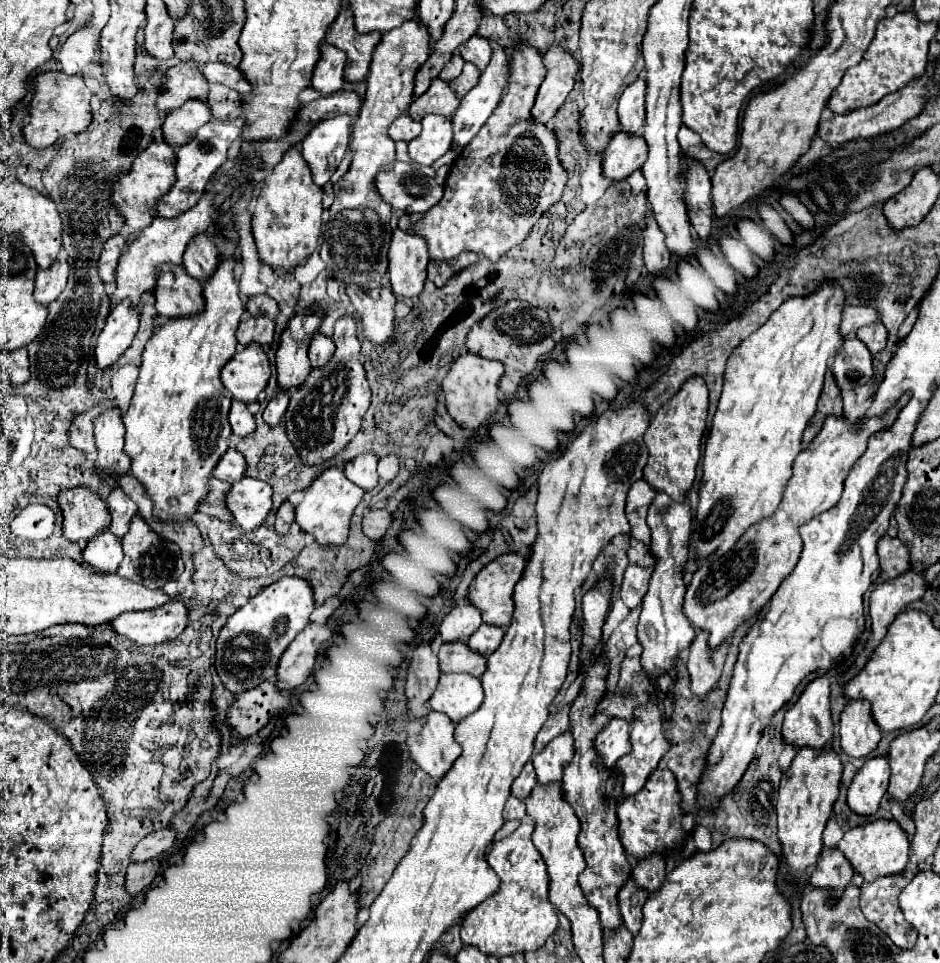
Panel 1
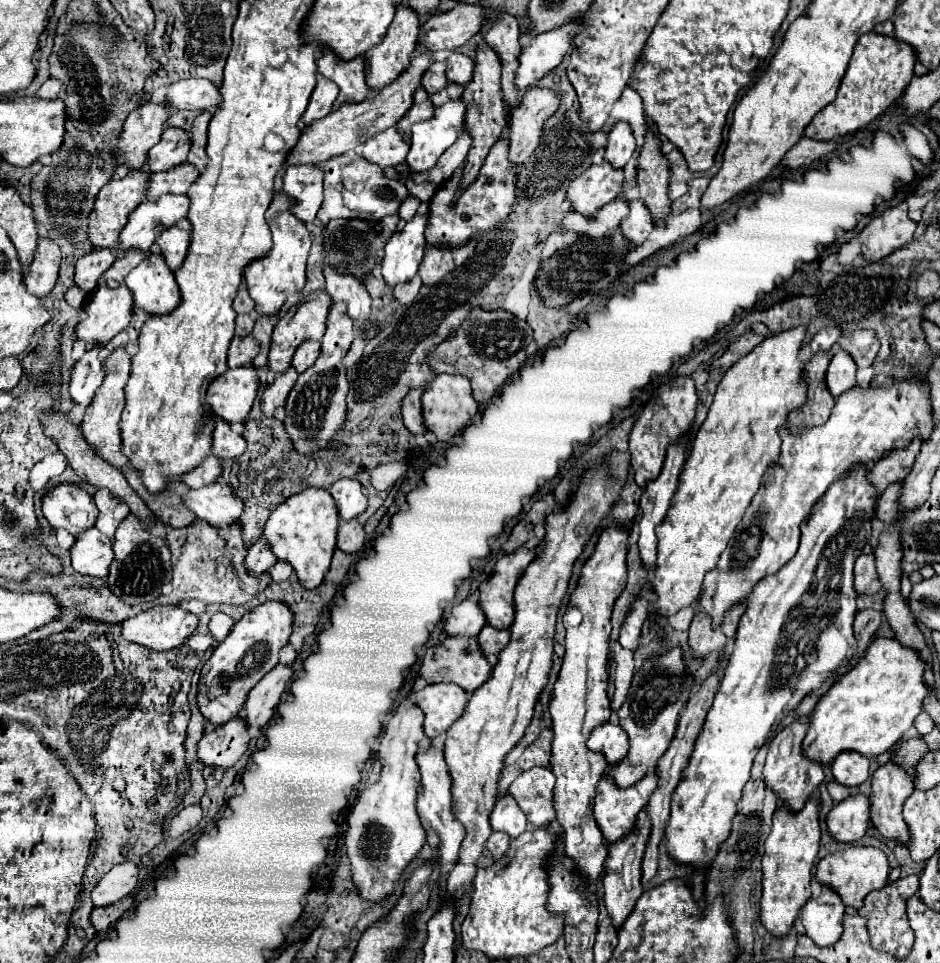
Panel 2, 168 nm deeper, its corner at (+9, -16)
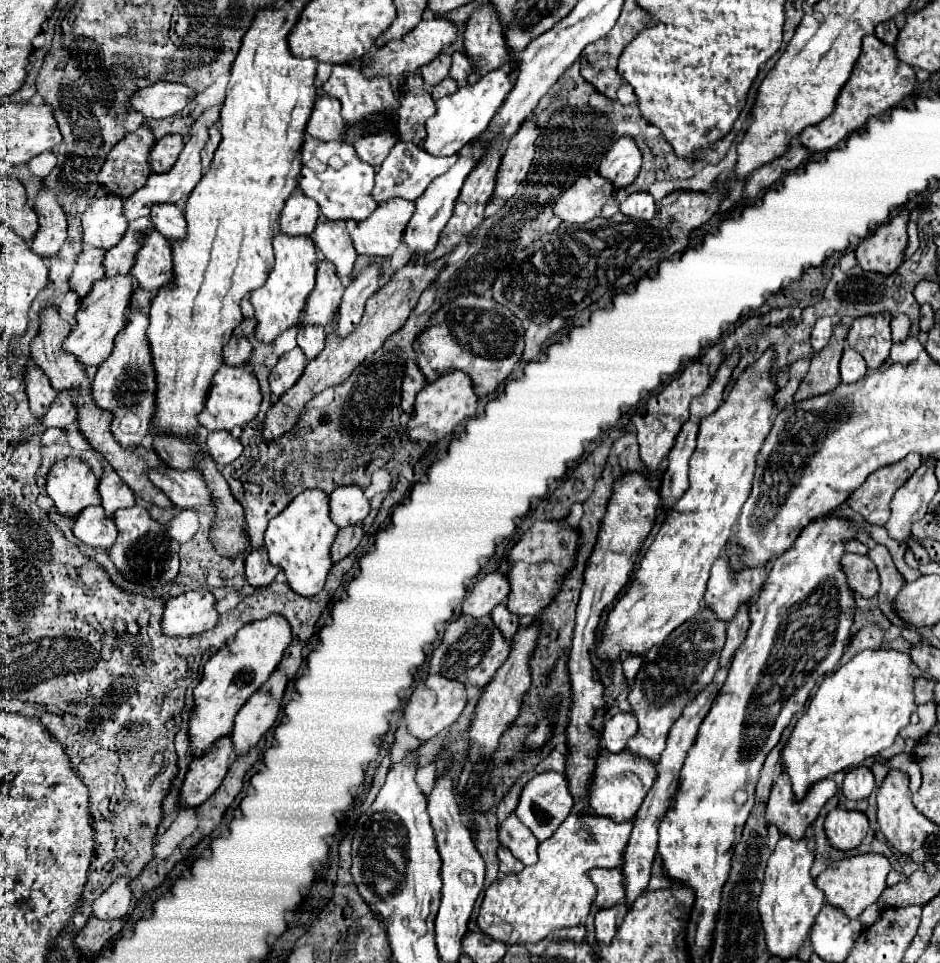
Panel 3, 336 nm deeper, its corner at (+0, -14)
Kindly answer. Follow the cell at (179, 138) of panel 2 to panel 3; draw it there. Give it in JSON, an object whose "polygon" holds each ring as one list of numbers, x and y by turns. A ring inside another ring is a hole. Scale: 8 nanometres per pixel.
{"polygon":[[167,134,161,140,157,140,151,148,151,154,149,154,153,172,161,174,161,172,169,170,169,166,173,166,173,162,177,160,177,154,183,144,185,142,183,142,181,134]]}

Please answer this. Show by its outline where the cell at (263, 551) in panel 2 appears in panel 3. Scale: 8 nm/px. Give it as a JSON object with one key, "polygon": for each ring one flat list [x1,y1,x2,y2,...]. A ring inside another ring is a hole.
{"polygon":[[265,546,253,550,251,554,247,554,245,558,245,576,247,576,247,582,255,588,259,586,267,586,275,580,279,572,279,566,273,566,265,554]]}

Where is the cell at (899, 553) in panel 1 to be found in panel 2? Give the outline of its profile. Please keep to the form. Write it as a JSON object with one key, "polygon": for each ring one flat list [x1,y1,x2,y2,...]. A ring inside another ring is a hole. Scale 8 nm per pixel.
{"polygon":[[860,554,856,558,854,588,856,588,856,594,876,594,876,592,880,592,876,560,874,560,872,554]]}

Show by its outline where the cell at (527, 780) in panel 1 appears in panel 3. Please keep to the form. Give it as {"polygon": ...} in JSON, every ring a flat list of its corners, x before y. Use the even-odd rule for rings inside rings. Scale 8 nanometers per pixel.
{"polygon":[[511,812,505,822,499,826,499,842,507,846,515,858,519,858,523,864,535,864,537,862,537,844,539,840,533,838,533,832,517,820,517,814]]}

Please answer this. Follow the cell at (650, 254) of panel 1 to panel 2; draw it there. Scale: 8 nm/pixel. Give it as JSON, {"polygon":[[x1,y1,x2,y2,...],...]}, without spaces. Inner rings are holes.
{"polygon":[[640,198,630,200,628,206,630,206,630,214,622,218,620,228,636,246,640,246,652,232,652,216]]}

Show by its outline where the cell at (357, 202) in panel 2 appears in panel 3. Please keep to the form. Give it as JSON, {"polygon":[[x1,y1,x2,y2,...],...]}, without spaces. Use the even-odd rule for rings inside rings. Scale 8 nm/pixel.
{"polygon":[[305,136,305,146,301,148,303,164,299,174,299,188,303,194,313,198,321,206,321,214,329,220,355,220,363,222,379,206,373,200,373,166,361,162,357,152,347,142,319,142,313,136]]}

